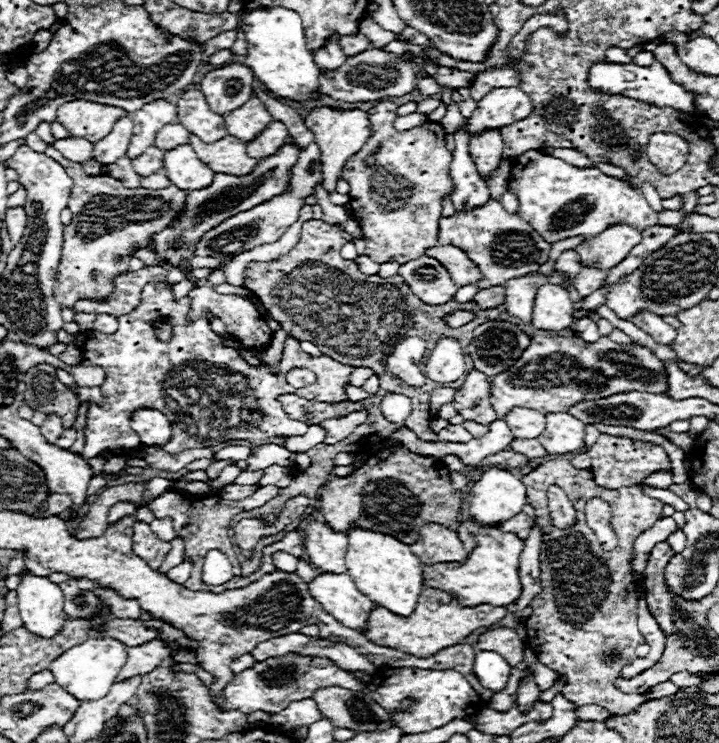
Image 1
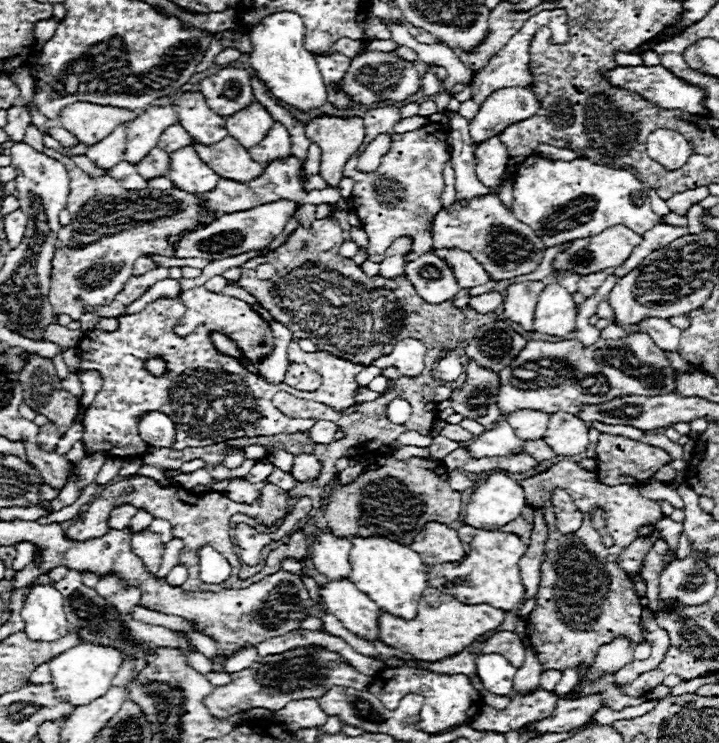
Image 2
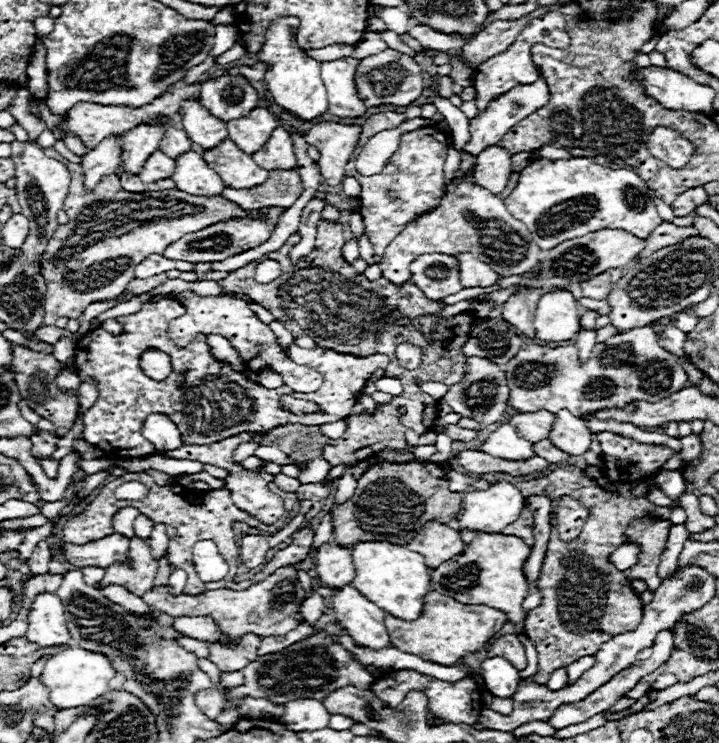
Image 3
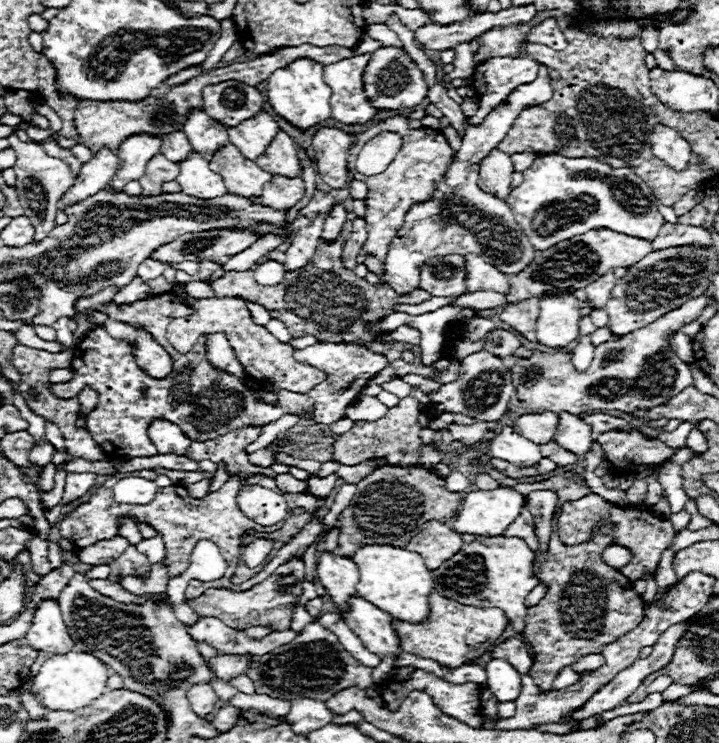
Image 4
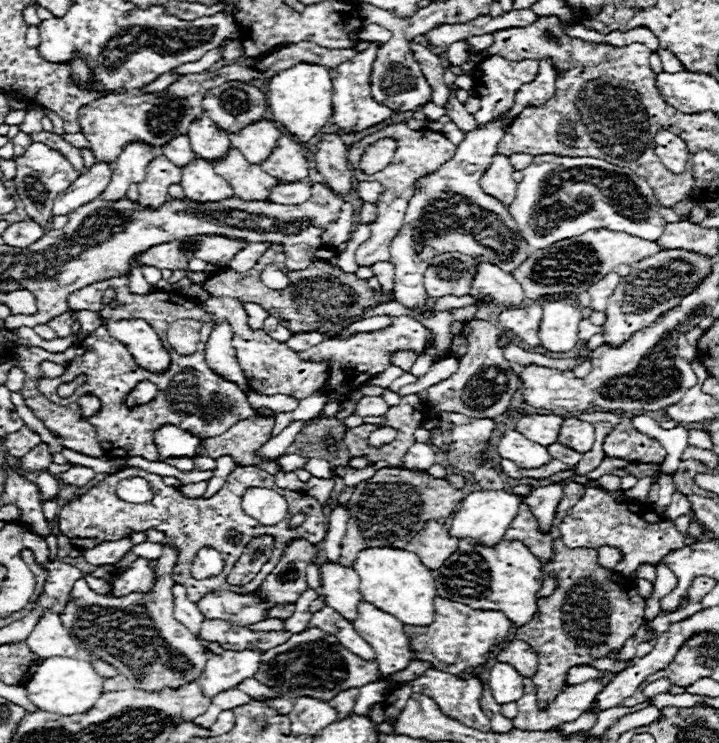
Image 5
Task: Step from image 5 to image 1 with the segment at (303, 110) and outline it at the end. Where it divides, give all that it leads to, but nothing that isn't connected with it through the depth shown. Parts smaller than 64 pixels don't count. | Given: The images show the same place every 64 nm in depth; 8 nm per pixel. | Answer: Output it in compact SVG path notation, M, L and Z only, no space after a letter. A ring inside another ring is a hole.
M262 8L250 14L240 12L238 16L240 16L240 28L244 30L246 42L248 42L248 54L244 64L250 66L254 76L262 84L266 84L266 88L272 94L294 102L308 102L322 96L318 92L320 68L316 66L312 52L306 48L304 26L300 16L294 10Z

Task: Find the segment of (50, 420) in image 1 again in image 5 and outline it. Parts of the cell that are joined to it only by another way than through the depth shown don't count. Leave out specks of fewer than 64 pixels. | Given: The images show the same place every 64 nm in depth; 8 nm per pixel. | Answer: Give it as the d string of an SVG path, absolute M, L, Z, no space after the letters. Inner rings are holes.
M46 444L36 446L34 450L30 450L26 456L20 458L20 468L26 472L36 472L36 470L46 470L48 464L52 462L52 454L48 450Z

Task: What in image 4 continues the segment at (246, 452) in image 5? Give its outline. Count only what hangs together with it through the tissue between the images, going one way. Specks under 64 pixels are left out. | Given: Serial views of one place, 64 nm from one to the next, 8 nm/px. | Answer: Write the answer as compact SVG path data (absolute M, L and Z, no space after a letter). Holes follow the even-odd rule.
M244 426L242 430L232 430L224 436L214 438L214 440L192 442L186 456L192 458L192 460L212 460L216 464L224 462L230 476L232 474L256 472L256 474L266 474L266 476L274 478L276 472L272 468L252 466L248 462L248 454L246 454L246 446L262 434L262 428L264 426Z

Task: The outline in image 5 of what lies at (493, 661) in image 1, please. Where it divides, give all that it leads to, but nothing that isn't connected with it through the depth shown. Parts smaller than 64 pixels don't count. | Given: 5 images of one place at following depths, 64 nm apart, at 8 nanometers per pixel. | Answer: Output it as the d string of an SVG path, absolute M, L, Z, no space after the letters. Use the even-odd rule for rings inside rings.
M496 662L490 670L488 686L498 704L510 704L524 694L524 676L506 662Z

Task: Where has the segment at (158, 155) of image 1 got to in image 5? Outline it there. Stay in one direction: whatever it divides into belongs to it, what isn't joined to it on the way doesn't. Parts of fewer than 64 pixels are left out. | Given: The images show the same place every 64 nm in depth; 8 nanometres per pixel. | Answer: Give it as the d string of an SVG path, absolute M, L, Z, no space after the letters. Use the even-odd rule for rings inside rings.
M158 156L146 166L146 178L140 188L140 200L144 206L150 206L152 210L158 210L162 202L166 202L168 196L168 186L180 184L182 178L182 168L174 166L166 156Z

